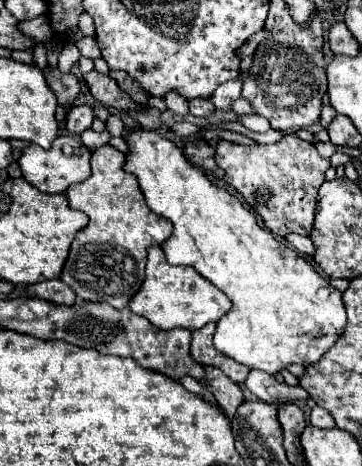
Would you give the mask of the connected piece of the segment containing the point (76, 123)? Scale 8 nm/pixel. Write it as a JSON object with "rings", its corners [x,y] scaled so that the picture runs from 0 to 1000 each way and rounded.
{"rings":[[[215,225],[215,230],[199,230],[182,247],[182,277],[193,285],[210,285],[221,290],[227,281],[249,277],[254,268],[254,255],[260,255],[260,234],[243,230],[243,225]]]}

